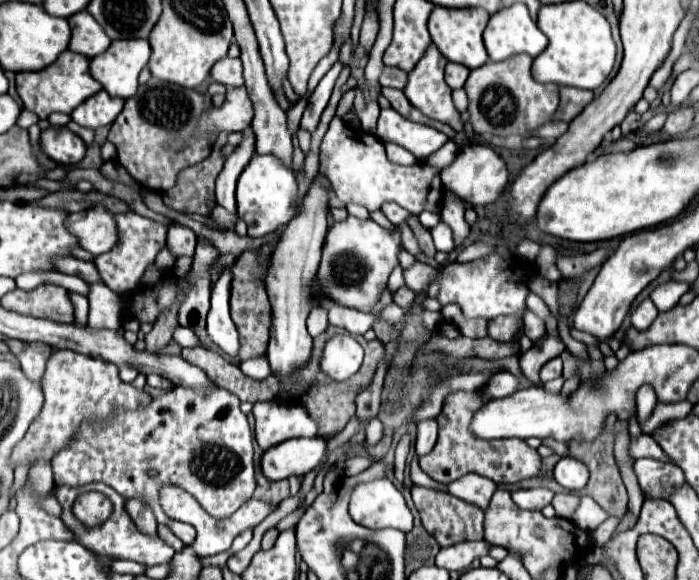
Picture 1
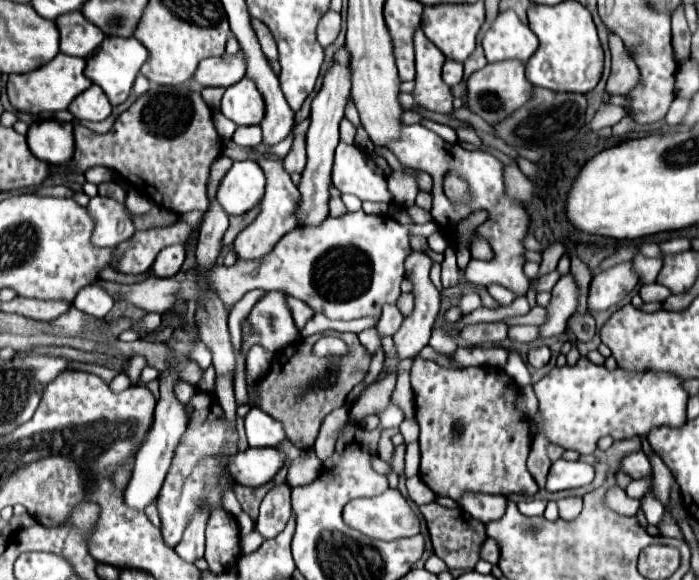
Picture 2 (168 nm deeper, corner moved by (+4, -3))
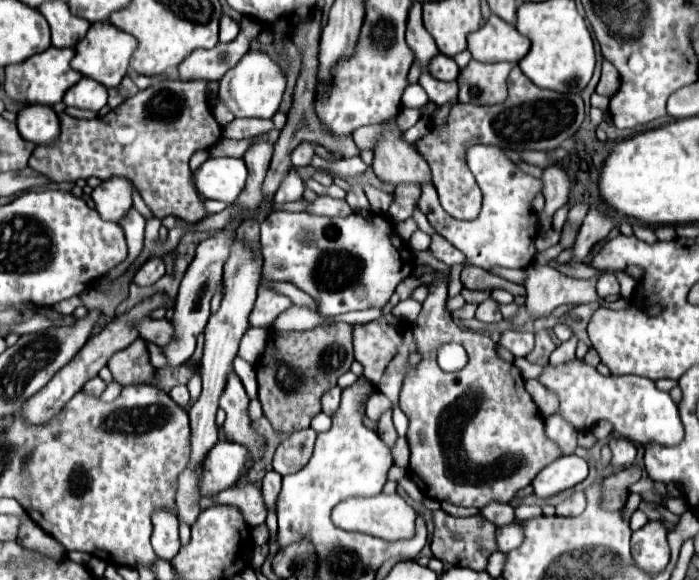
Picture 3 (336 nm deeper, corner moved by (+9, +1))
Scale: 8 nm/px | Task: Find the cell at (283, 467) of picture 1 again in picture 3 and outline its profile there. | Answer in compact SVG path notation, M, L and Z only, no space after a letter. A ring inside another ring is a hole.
M218 440L202 464L202 496L216 496L218 492L232 488L238 476L246 468L248 450L240 444Z

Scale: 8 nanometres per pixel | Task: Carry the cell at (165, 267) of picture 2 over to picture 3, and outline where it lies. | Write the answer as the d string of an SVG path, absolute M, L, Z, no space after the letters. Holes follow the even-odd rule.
M152 258L148 260L136 274L134 274L134 284L138 286L152 286L156 280L160 280L164 276L164 262L162 258Z

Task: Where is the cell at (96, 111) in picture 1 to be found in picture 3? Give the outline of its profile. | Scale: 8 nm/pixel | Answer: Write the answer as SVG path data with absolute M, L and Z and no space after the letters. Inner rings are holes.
M82 76L82 80L78 84L74 84L74 88L68 88L68 92L64 96L66 106L86 108L86 110L94 110L94 112L98 112L102 106L106 106L106 100L108 100L106 86L98 84L92 78L86 78L86 76Z

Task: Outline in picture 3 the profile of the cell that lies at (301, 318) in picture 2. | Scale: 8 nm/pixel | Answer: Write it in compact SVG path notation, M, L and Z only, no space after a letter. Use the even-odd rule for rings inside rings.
M260 276L260 286L258 286L258 298L254 302L254 308L248 316L250 326L260 326L260 328L270 328L270 324L292 306L292 300L284 294L278 294L270 288L270 280Z

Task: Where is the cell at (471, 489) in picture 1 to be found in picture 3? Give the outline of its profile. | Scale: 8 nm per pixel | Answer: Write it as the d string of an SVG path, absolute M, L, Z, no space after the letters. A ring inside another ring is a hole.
M488 504L486 508L482 508L482 516L496 526L508 526L516 520L514 508L510 504Z

